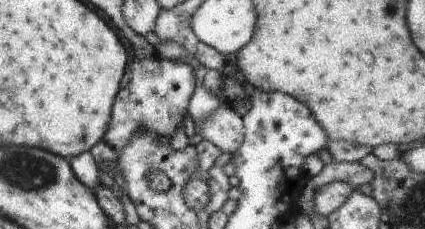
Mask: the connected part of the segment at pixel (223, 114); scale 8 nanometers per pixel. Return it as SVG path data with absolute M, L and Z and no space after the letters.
M220 106L195 129L224 153L234 153L244 141L243 118L229 107Z

